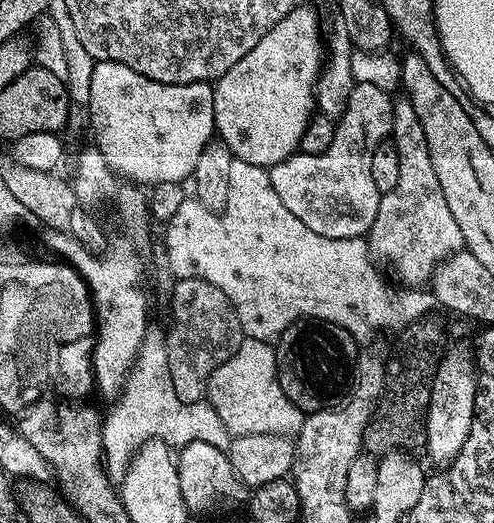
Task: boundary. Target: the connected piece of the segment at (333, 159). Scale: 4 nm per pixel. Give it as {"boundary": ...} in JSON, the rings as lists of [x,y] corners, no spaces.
{"boundary":[[[370,82],[353,83],[352,92],[346,102],[346,110],[339,120],[335,121],[334,142],[322,154],[306,154],[297,151],[287,156],[282,162],[273,164],[267,169],[270,186],[274,186],[274,194],[282,198],[282,204],[290,214],[294,214],[314,234],[322,234],[322,238],[334,238],[341,242],[351,242],[367,237],[370,226],[374,226],[374,218],[378,218],[378,206],[382,193],[374,186],[374,174],[370,174],[370,158],[372,152],[384,140],[389,139],[392,130],[393,93],[387,88],[379,88]]]}

